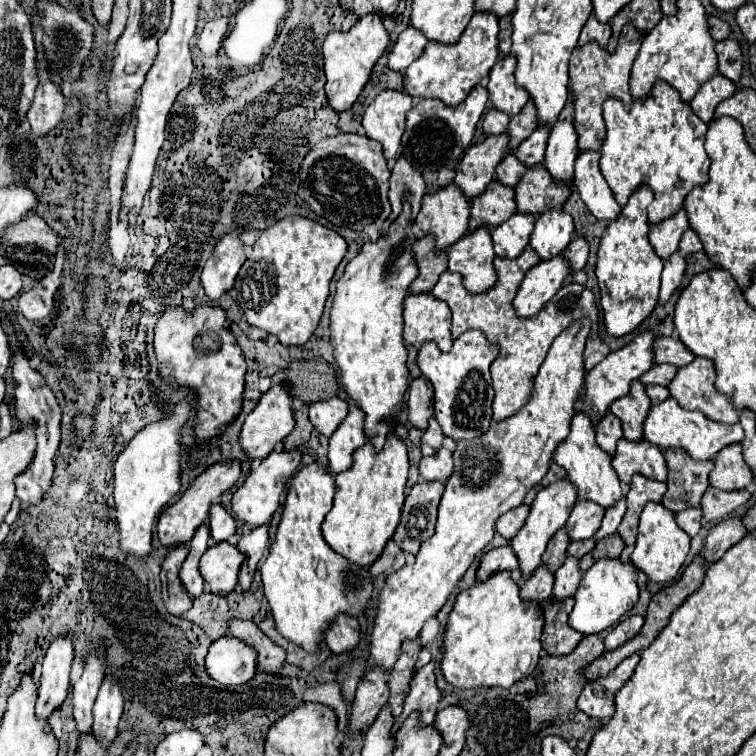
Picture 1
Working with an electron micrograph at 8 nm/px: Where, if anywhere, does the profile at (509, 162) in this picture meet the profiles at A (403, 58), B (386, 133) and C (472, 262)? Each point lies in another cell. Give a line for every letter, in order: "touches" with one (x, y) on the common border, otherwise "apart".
A: apart
B: apart
C: apart

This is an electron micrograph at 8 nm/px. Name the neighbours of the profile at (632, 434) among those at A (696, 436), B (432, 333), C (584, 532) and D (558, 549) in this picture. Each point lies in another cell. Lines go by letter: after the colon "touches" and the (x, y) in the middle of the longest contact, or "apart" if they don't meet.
A: touches (644, 421)
B: apart
C: apart
D: apart

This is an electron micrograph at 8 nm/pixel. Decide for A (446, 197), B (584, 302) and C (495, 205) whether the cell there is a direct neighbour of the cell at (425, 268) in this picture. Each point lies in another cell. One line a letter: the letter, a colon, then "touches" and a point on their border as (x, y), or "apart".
A: touches (434, 243)
B: touches (437, 281)
C: apart

